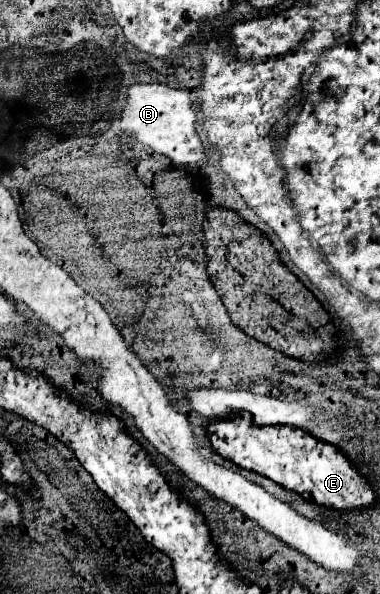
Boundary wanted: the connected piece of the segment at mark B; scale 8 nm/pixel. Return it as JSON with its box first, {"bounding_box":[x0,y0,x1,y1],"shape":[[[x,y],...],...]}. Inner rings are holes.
{"bounding_box":[119,83,207,163],"shape":[[[135,83],[127,89],[127,101],[119,119],[121,129],[141,145],[163,153],[173,163],[199,163],[207,151],[201,147],[199,133],[195,131],[195,107],[191,93],[173,89],[161,83]]]}

